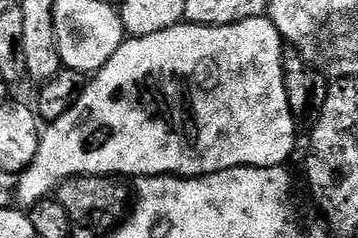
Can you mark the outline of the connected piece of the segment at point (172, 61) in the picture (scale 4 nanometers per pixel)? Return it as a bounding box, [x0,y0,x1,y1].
[18,17,297,209]

